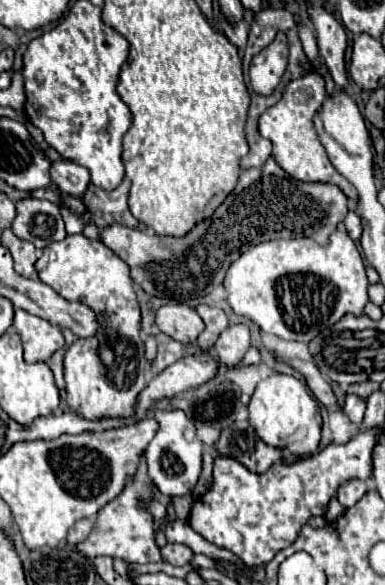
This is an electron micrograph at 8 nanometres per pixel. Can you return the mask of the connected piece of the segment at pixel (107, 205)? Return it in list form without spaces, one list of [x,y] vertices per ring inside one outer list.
[[[127,178],[113,192],[105,192],[93,184],[87,188],[83,196],[83,204],[95,212],[95,224],[99,228],[109,226],[111,222],[119,222],[129,228],[139,226],[139,220],[129,212],[129,206],[127,206],[129,188],[131,188],[131,182]]]

